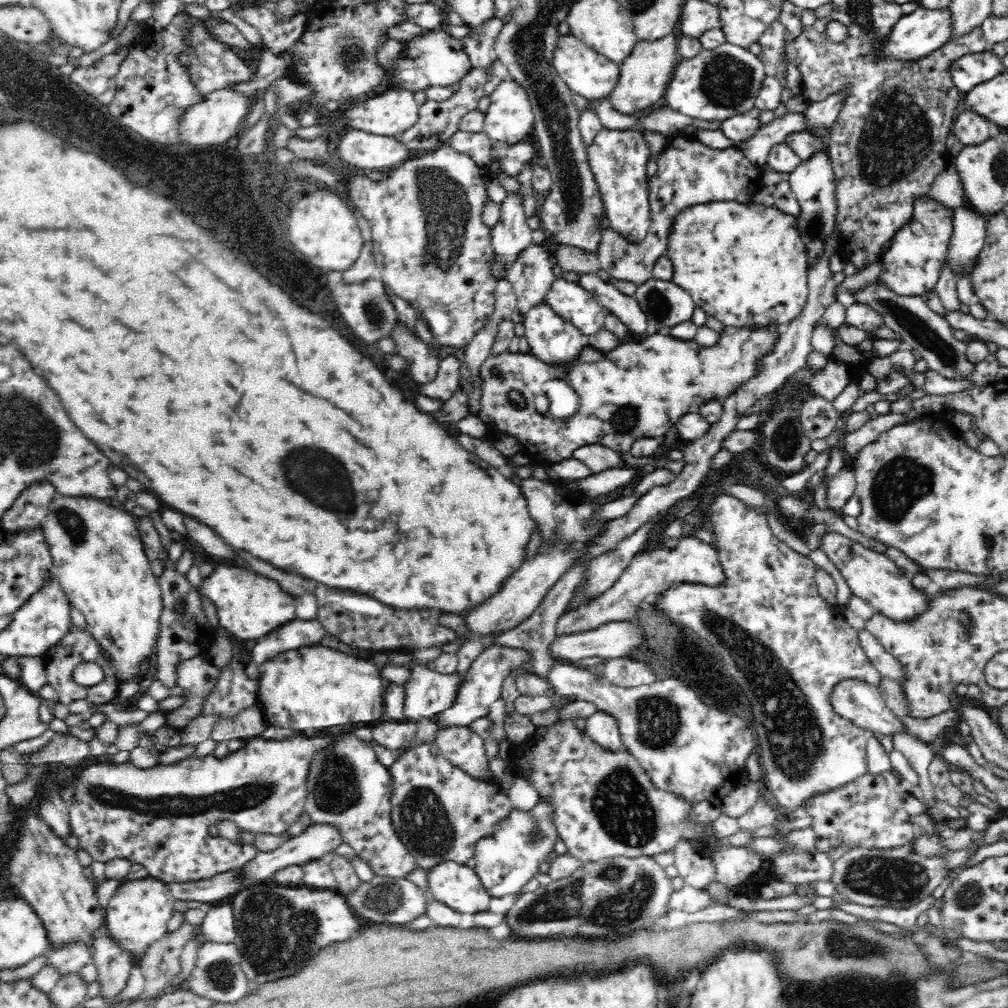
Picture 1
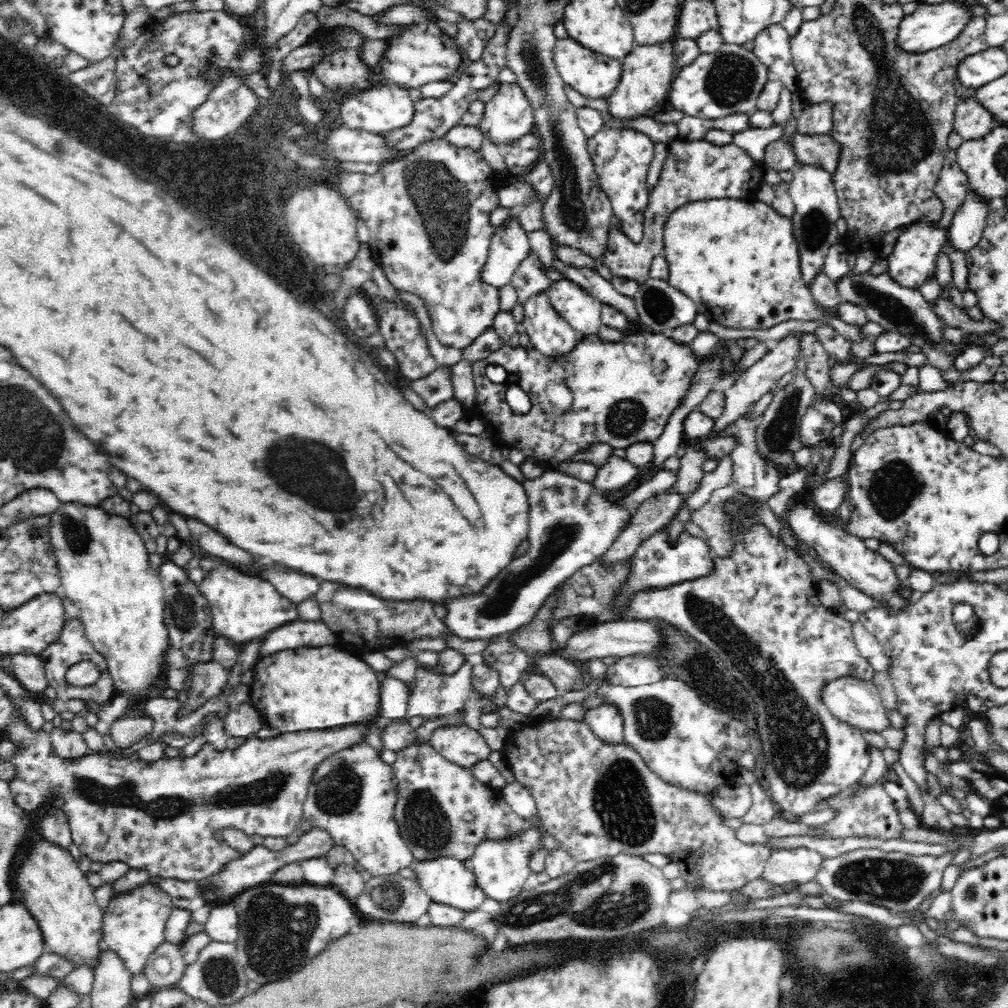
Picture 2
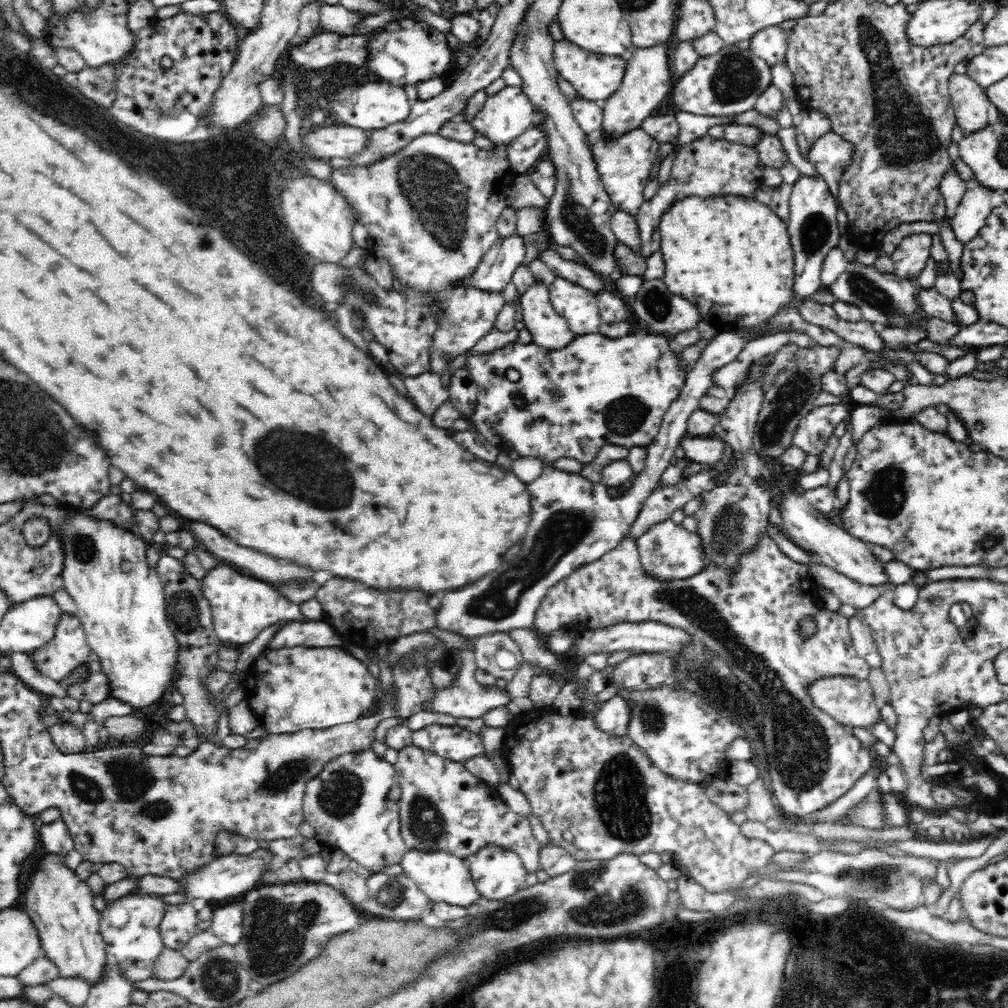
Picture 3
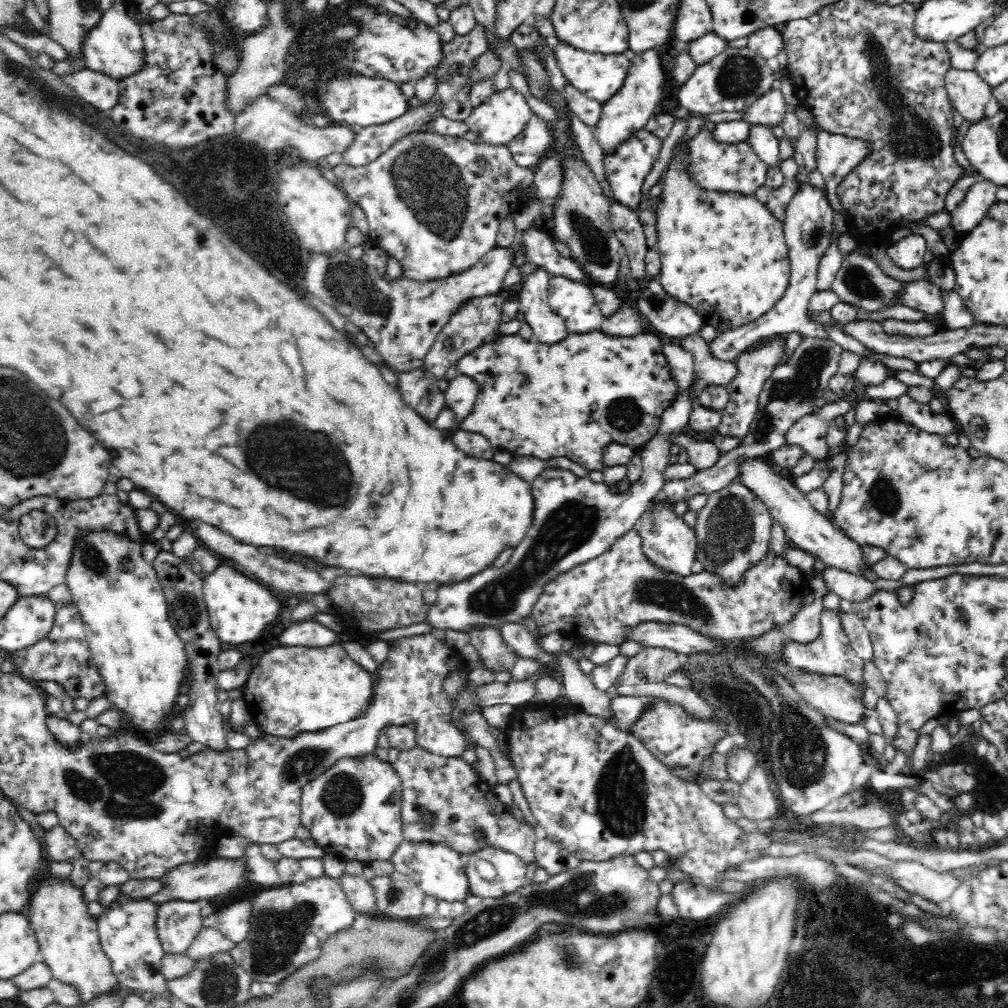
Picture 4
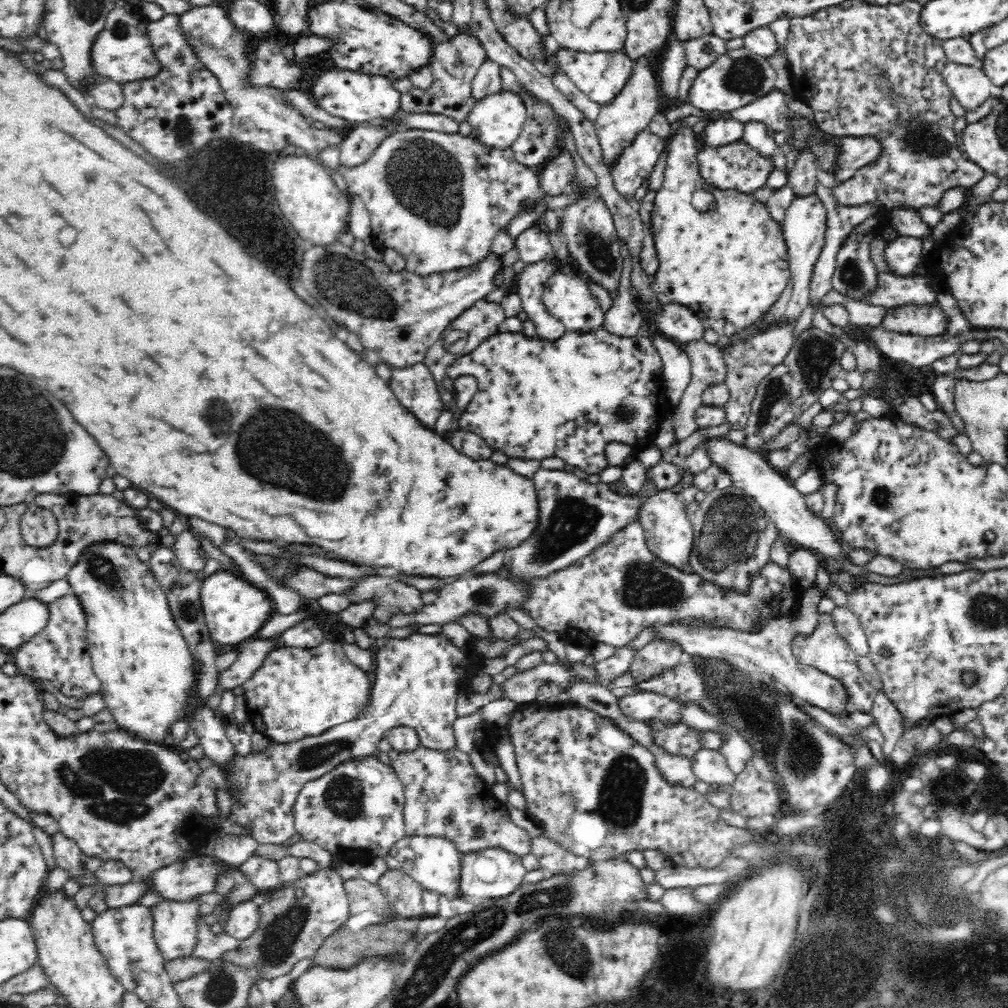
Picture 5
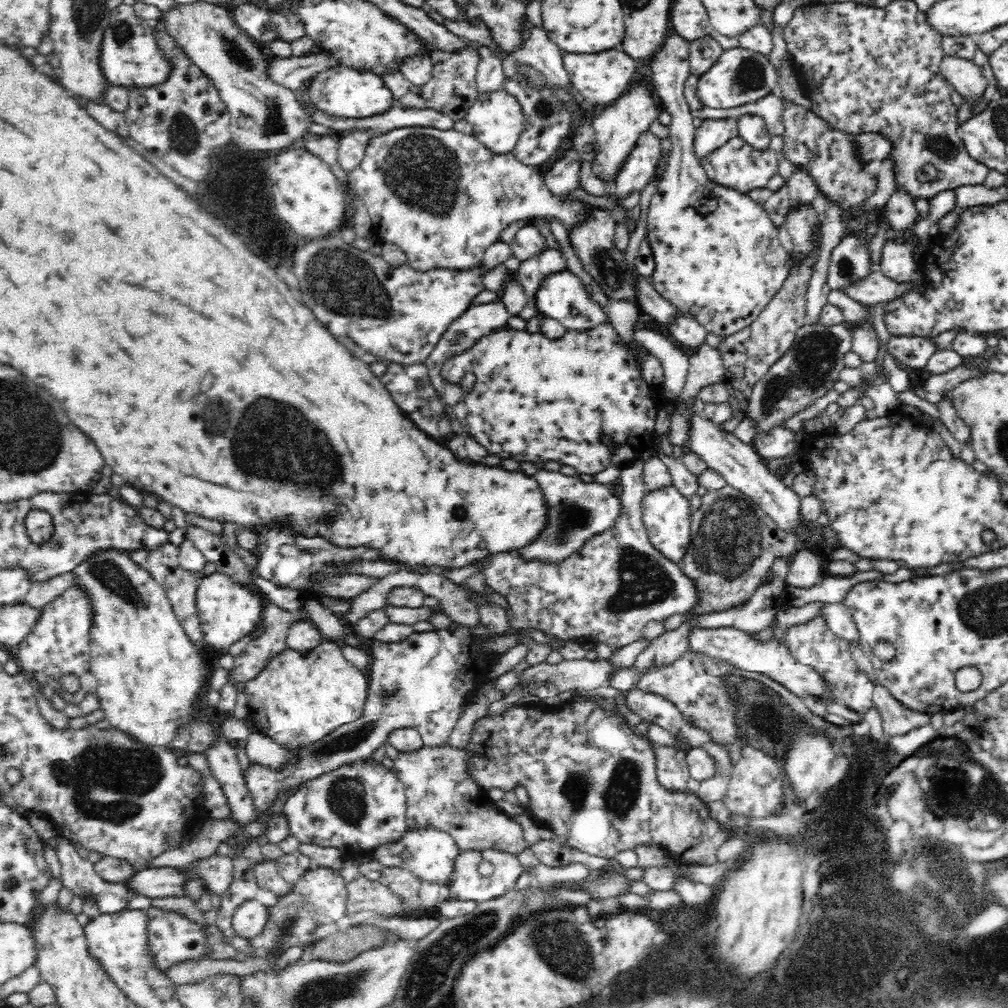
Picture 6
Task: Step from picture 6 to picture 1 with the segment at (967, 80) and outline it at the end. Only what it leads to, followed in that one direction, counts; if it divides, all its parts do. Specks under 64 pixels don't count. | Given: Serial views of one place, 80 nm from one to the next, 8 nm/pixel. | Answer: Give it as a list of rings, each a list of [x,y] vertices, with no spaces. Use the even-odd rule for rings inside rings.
[[[965,107],[958,112],[953,122],[952,133],[964,145],[980,144],[990,136],[990,121],[988,117]]]

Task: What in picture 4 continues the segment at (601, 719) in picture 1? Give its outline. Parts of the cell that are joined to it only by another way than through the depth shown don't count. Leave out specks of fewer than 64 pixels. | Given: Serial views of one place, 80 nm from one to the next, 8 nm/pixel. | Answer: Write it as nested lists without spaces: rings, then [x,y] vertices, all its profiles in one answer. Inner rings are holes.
[[[618,695],[612,700],[612,709],[616,713],[616,718],[611,720],[616,727],[626,731],[629,726],[642,718],[642,712],[646,714],[652,706],[656,706],[656,702],[658,702],[656,696]]]

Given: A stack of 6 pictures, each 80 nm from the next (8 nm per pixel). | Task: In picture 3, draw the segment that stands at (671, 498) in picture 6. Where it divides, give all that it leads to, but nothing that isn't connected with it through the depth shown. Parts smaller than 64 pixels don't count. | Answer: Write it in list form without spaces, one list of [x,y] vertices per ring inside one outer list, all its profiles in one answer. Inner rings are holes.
[[[674,520],[660,521],[650,526],[637,539],[640,559],[648,569],[648,573],[658,576],[661,580],[684,580],[704,570],[701,551],[701,539],[696,532],[686,530],[683,524],[676,524]]]

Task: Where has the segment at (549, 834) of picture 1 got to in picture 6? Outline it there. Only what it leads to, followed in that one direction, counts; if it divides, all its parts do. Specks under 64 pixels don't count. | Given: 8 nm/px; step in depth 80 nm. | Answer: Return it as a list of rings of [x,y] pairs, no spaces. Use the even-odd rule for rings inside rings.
[[[492,849],[461,851],[454,859],[453,869],[449,874],[447,885],[442,889],[441,899],[473,900],[477,903],[496,900],[513,892],[522,873],[517,855]]]

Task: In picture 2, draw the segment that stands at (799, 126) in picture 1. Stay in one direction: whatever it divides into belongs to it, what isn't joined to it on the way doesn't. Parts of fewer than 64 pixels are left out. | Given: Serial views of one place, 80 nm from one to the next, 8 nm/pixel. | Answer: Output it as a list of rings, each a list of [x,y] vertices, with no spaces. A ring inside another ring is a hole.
[[[774,124],[770,128],[748,127],[741,131],[736,131],[731,142],[745,148],[754,159],[762,162],[765,148],[773,140],[782,139],[783,125]]]

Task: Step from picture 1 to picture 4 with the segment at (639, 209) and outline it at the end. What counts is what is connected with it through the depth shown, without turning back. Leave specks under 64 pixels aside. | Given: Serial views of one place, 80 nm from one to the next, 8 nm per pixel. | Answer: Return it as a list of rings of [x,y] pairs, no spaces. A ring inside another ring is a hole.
[[[644,128],[632,135],[627,142],[620,144],[620,147],[616,148],[615,152],[605,155],[604,164],[607,178],[618,201],[638,210],[641,203],[641,187],[644,185],[645,178],[650,174],[650,170],[654,168],[654,162],[658,160],[662,142],[663,139],[654,136],[648,129]]]

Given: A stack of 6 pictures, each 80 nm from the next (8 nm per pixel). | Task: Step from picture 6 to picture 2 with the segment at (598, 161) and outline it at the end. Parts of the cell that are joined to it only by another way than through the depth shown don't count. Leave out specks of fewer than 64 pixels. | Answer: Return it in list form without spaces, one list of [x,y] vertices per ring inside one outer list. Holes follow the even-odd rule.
[[[670,41],[653,46],[636,45],[632,53],[627,55],[622,62],[622,79],[615,88],[615,92],[608,96],[607,104],[610,119],[624,126],[630,120],[646,117],[652,108],[668,101],[677,69],[674,67],[673,46]]]

